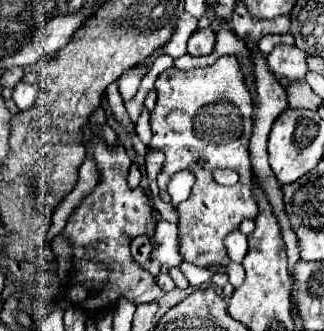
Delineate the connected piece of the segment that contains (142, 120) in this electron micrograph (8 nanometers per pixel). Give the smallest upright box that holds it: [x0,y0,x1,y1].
[135,105,151,149]

